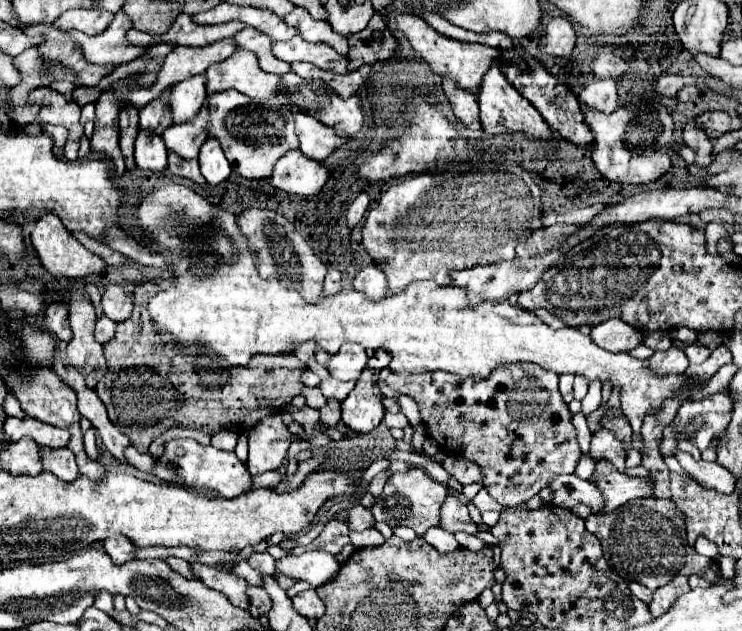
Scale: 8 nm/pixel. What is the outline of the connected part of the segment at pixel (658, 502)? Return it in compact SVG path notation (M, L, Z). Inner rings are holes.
M635 499L627 505L615 509L613 513L603 515L589 515L585 519L585 527L589 533L593 533L603 549L605 559L617 575L623 579L633 579L651 591L657 587L669 583L675 575L699 575L715 585L723 583L723 577L719 573L719 565L715 559L699 555L689 543L685 535L685 521L681 511L671 499ZM617 535L617 537L613 537Z

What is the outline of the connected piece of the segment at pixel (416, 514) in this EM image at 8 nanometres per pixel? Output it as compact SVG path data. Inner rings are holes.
M415 467L405 473L395 473L385 483L381 497L375 499L375 521L385 521L391 527L407 525L415 529L415 533L421 537L429 527L439 527L439 519L441 519L439 511L441 511L441 505L445 503L445 495L447 495L445 485L433 481L425 473L425 469Z

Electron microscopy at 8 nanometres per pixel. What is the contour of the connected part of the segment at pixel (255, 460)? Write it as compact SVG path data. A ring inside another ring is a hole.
M281 413L271 415L257 423L257 427L249 433L249 459L247 467L251 475L259 475L265 471L277 469L277 445L279 445L279 461L285 459L285 454L291 443L291 435L287 426L283 425Z

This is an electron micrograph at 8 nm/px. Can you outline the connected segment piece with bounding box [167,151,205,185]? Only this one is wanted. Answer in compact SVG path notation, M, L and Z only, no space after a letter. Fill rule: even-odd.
M169 151L169 165L167 169L173 173L173 175L179 175L179 177L187 177L199 185L205 185L205 177L201 175L199 171L199 163L197 159L181 159L177 153Z

